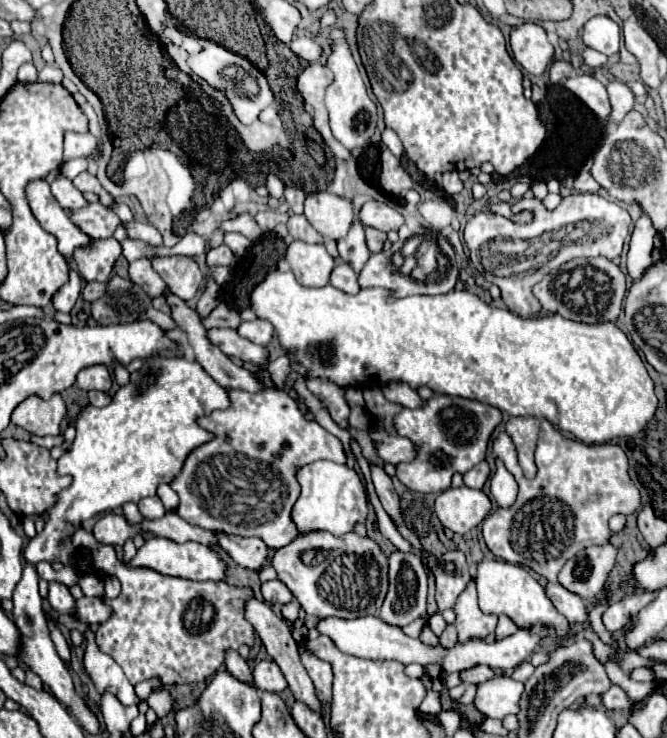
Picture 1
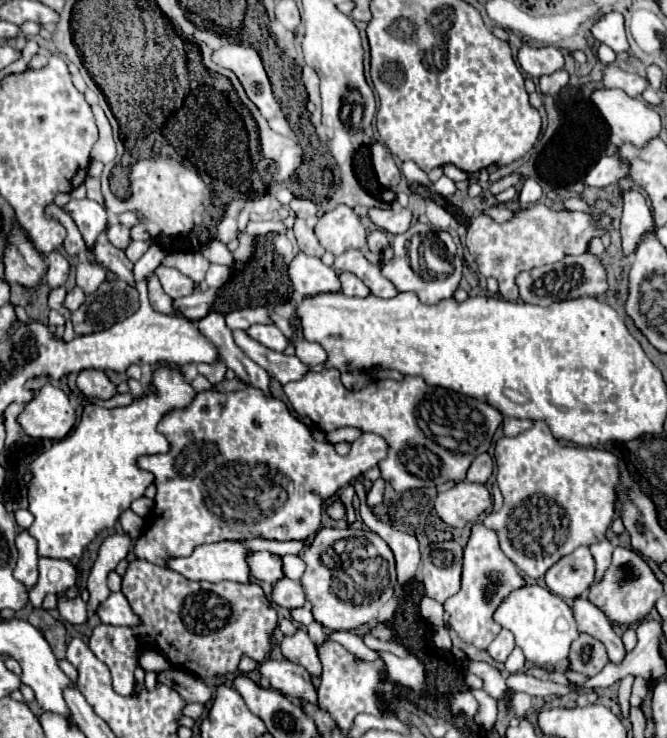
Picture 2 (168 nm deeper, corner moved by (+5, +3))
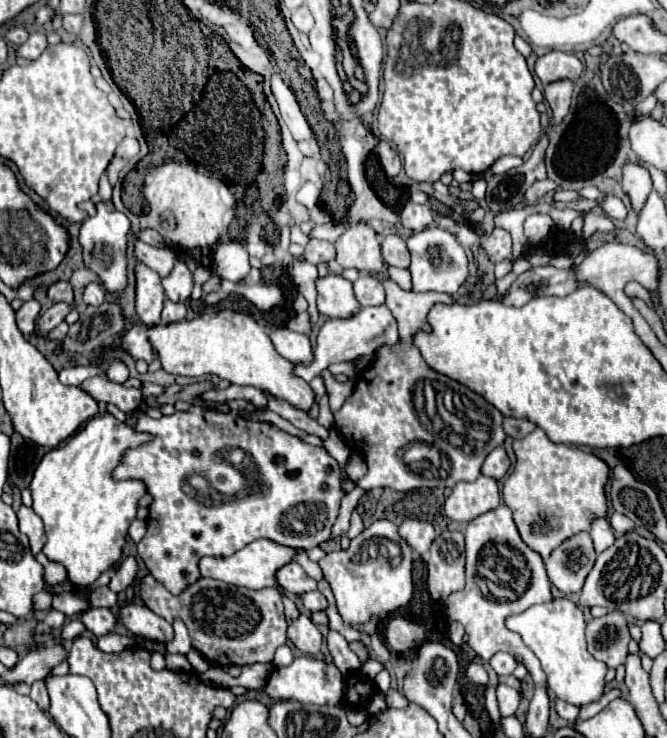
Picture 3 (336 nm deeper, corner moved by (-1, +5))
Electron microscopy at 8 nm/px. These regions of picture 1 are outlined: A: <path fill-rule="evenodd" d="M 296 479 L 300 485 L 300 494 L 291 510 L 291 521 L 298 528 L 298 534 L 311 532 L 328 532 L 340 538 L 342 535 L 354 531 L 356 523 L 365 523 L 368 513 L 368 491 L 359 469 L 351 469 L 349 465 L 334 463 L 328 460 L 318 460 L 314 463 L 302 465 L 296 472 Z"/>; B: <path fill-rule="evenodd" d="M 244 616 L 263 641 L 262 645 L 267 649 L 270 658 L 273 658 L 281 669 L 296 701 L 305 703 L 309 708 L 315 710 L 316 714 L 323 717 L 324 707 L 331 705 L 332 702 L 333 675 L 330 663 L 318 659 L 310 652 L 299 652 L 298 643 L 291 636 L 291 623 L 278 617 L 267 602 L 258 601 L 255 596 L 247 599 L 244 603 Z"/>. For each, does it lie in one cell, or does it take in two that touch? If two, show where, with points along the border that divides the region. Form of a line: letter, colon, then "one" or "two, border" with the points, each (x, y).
A: one
B: two, border (300, 652), (300, 662), (310, 678), (318, 702), (323, 707)

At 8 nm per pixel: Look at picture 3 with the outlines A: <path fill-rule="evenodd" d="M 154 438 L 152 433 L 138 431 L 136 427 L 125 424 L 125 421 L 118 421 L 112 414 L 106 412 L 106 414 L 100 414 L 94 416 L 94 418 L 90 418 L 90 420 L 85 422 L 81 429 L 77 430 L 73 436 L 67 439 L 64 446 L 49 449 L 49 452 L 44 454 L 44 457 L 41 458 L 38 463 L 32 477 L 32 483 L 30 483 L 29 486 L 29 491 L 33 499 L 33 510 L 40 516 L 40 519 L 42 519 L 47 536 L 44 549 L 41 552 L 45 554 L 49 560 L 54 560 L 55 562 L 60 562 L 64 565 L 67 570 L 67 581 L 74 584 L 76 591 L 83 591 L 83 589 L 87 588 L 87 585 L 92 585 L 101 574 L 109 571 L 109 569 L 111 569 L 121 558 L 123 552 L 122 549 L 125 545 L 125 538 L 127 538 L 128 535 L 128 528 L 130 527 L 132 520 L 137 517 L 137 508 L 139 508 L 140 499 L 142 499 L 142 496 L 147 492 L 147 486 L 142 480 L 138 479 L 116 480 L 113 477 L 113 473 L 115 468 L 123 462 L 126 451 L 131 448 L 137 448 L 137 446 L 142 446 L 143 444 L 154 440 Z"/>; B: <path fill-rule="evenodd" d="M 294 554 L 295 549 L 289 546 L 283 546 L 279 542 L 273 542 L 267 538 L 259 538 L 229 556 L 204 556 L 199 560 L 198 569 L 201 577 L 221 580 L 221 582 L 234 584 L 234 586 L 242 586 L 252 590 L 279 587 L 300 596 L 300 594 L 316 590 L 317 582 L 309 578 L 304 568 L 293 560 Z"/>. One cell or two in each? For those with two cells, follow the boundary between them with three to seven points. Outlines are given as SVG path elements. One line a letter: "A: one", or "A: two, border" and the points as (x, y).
A: one
B: two, border (292, 560), (284, 563), (275, 572), (274, 578), (277, 586)

